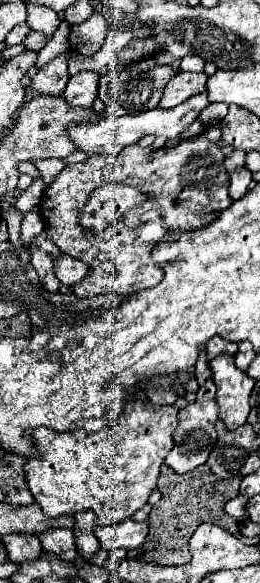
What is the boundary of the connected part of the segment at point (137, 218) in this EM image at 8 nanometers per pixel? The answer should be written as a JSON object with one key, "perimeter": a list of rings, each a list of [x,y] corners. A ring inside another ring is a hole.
{"perimeter":[[[201,133],[193,139],[179,141],[175,147],[143,149],[135,143],[127,145],[117,157],[93,155],[83,163],[67,165],[43,191],[37,211],[45,221],[47,235],[53,239],[53,243],[63,253],[91,267],[91,271],[87,271],[87,279],[81,279],[79,285],[71,287],[79,299],[99,293],[129,295],[155,287],[163,279],[163,269],[151,261],[153,247],[163,241],[177,241],[185,231],[207,227],[213,223],[219,211],[233,203],[227,187],[229,175],[223,167],[221,149]],[[107,183],[135,187],[143,191],[147,199],[123,215],[123,219],[109,223],[103,233],[87,233],[79,225],[79,215],[89,195]]]}

